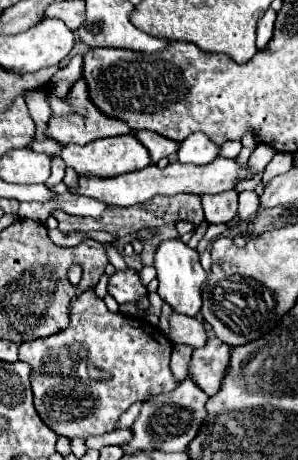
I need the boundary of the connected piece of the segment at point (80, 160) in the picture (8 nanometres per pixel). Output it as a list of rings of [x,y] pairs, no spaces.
[[[123,134],[123,136],[115,136],[115,138],[101,138],[101,140],[87,144],[87,146],[67,144],[61,150],[61,158],[77,174],[93,174],[93,176],[101,176],[101,178],[143,170],[151,164],[151,160],[147,156],[147,148],[143,148],[143,144],[139,144],[139,140],[135,140],[135,136],[131,136],[131,134]]]

